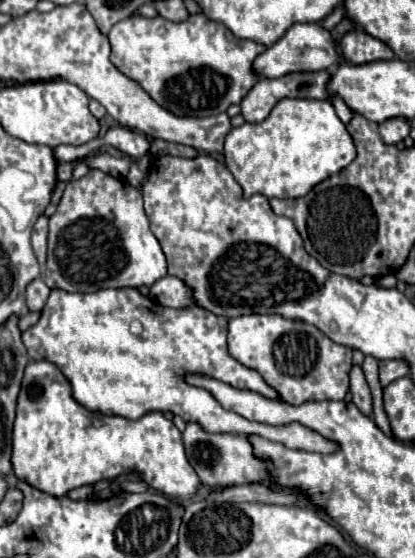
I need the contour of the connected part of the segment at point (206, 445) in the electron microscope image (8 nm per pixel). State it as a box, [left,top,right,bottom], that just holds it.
[183,423,269,487]

